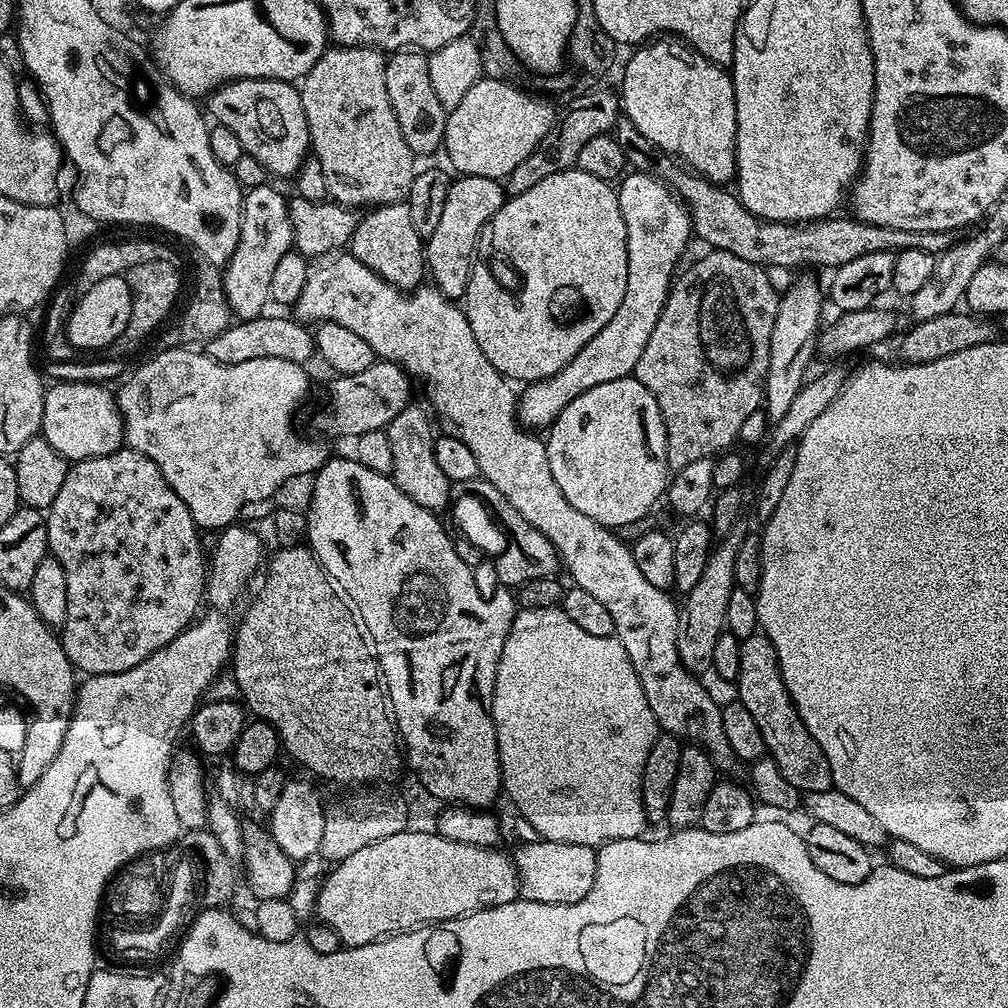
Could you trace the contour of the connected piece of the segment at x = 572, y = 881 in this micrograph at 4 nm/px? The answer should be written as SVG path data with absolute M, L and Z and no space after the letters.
M532 838L529 844L522 845L514 852L514 863L520 879L520 896L536 904L582 902L590 894L590 886L594 886L598 874L596 848L543 838Z

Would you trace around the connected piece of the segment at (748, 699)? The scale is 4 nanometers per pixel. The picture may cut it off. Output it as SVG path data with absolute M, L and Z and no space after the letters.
M759 630L740 642L740 669L734 688L740 695L737 696L738 703L750 710L754 723L762 733L765 753L778 766L778 770L782 770L786 782L790 782L790 786L797 788L801 794L833 788L830 762L826 762L822 746L814 742L814 734L806 730L806 722L802 722L786 690L774 642L770 642L770 638Z

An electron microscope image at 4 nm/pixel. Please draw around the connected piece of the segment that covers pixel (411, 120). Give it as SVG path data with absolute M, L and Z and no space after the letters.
M401 50L391 53L387 57L387 62L386 94L390 94L390 106L394 110L394 118L398 118L398 130L402 130L402 138L406 138L406 146L410 146L412 153L420 158L430 155L431 152L439 153L444 143L448 112L442 106L442 102L438 102L438 97L434 95L427 55L420 50Z

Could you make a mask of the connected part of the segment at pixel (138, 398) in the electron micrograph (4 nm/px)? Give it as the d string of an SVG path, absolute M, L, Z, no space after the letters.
M179 347L168 348L146 361L129 378L128 385L115 393L115 398L124 419L127 447L146 454L162 470L162 478L186 502L186 510L190 510L197 529L223 530L237 523L242 506L273 498L286 478L315 474L328 463L327 446L316 440L303 440L292 425L310 387L304 365L286 362L286 358L254 358L251 362L223 364L214 362L207 351Z

